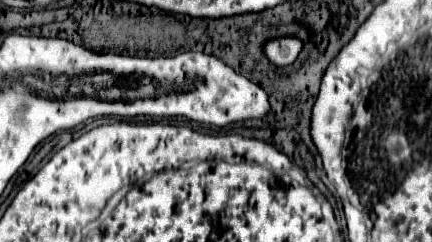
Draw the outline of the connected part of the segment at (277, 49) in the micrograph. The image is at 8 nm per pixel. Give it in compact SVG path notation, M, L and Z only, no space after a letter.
M283 36L283 38L275 38L269 44L265 44L265 54L275 66L289 66L295 62L301 48L303 48L301 40Z

